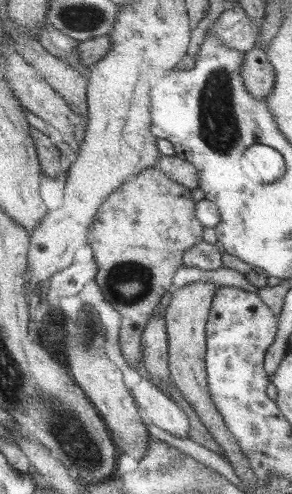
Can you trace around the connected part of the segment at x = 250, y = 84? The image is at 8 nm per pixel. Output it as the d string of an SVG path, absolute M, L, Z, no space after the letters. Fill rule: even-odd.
M255 46L245 52L241 77L246 90L256 100L264 99L273 92L275 70L268 60L265 49Z

